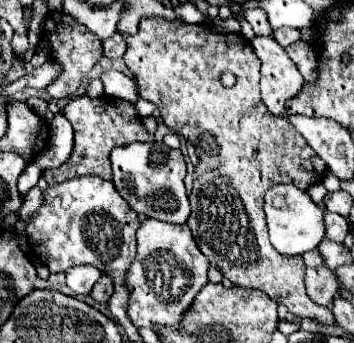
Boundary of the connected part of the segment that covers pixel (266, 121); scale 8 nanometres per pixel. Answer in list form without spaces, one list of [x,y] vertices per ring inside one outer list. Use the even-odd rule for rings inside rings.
[[[144,17],[138,25],[138,33],[136,35],[130,35],[126,37],[126,43],[128,43],[128,49],[124,53],[124,61],[126,65],[130,67],[130,71],[136,75],[138,79],[138,85],[140,85],[140,97],[146,99],[146,101],[152,101],[160,113],[162,113],[162,119],[164,123],[180,137],[184,137],[186,141],[190,141],[196,149],[196,155],[200,159],[200,163],[196,165],[196,171],[194,171],[194,189],[190,193],[190,205],[192,205],[192,213],[188,217],[188,227],[192,229],[192,235],[198,243],[198,247],[202,249],[202,253],[210,259],[210,265],[220,269],[222,275],[226,279],[230,279],[234,285],[238,287],[248,287],[248,289],[260,289],[260,291],[266,291],[268,297],[272,297],[276,303],[282,303],[288,307],[290,313],[296,313],[296,315],[304,315],[304,317],[310,317],[310,319],[318,319],[320,323],[326,323],[326,325],[332,325],[334,323],[334,315],[330,313],[328,307],[320,307],[316,305],[308,295],[306,295],[306,287],[304,287],[304,261],[302,257],[282,257],[270,243],[268,239],[268,227],[266,227],[266,217],[264,217],[264,195],[270,187],[278,185],[278,183],[292,183],[294,187],[298,189],[308,189],[312,183],[320,183],[324,179],[324,173],[326,173],[326,163],[310,149],[310,145],[306,143],[306,139],[294,129],[294,125],[290,125],[290,121],[286,117],[274,117],[266,105],[262,105],[262,99],[260,99],[260,65],[258,65],[258,57],[256,53],[252,53],[252,47],[250,47],[250,41],[242,35],[232,35],[232,33],[218,33],[214,29],[210,29],[208,25],[186,25],[182,21],[166,21],[162,17]],[[230,69],[234,75],[236,75],[236,85],[226,89],[220,81],[220,75],[222,71]]]

